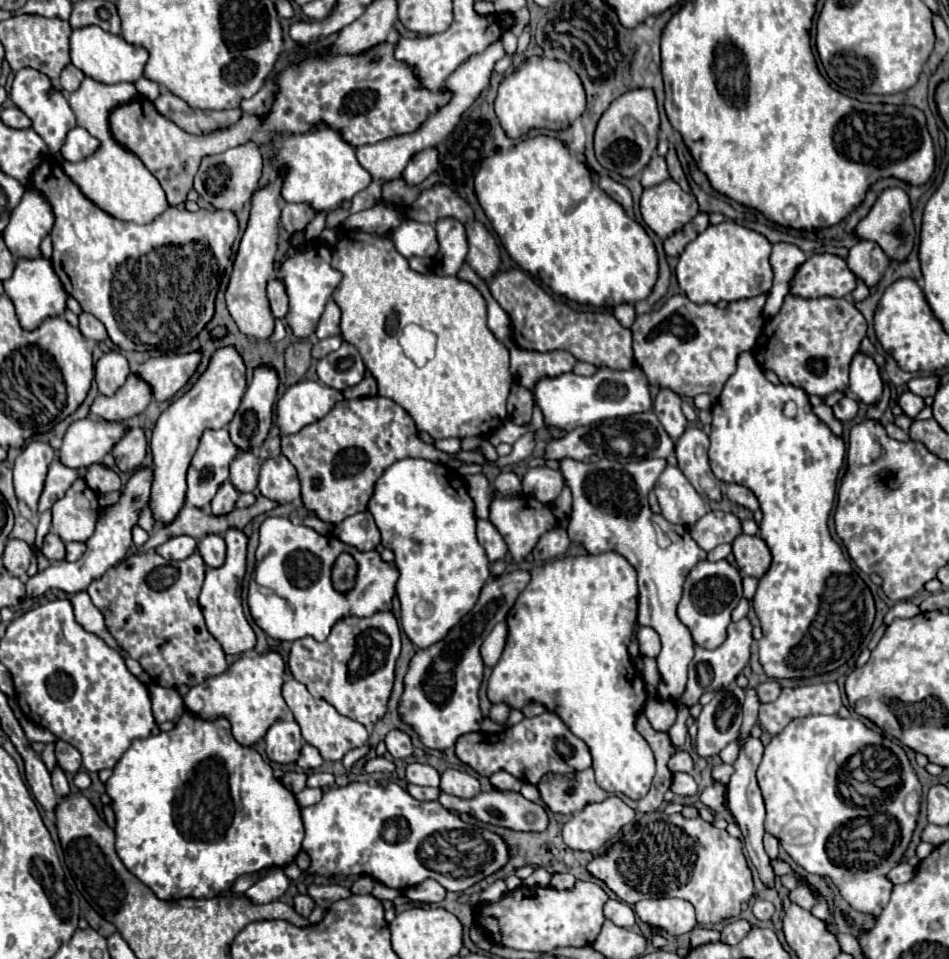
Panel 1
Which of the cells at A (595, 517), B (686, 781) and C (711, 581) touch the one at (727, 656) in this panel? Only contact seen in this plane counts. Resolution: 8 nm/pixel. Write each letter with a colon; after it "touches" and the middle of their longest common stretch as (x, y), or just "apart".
A: touches (686, 680)
B: apart
C: touches (716, 646)

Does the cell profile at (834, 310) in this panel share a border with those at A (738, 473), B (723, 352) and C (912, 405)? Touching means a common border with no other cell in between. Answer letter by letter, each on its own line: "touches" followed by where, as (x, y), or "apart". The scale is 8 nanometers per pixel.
A: touches (796, 386)
B: touches (758, 335)
C: apart

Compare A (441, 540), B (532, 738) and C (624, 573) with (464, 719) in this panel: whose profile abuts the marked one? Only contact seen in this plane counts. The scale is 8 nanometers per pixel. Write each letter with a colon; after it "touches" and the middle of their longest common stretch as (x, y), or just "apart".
A: touches (459, 619)
B: touches (465, 735)
C: touches (518, 594)

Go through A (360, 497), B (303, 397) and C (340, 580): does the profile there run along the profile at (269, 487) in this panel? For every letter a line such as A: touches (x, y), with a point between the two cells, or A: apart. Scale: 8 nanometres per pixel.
A: touches (296, 473)
B: apart
C: apart

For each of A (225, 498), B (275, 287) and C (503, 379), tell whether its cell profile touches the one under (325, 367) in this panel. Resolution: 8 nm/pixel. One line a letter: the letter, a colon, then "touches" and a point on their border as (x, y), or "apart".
A: apart
B: apart
C: touches (358, 351)

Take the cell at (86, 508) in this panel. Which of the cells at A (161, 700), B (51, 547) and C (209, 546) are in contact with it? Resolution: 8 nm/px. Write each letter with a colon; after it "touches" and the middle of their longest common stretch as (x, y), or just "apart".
A: apart
B: touches (58, 535)
C: apart

